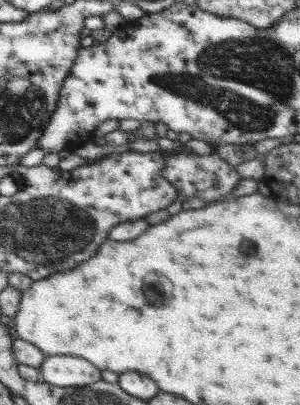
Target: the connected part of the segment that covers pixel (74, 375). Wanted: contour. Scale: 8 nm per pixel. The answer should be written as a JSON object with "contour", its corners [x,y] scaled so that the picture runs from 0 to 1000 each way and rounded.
{"contour":[[[233,877],[157,879],[130,909],[147,941],[190,956],[307,953],[340,938],[340,914],[287,886]]]}

